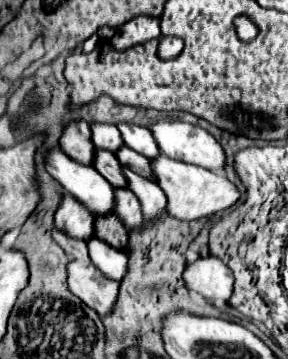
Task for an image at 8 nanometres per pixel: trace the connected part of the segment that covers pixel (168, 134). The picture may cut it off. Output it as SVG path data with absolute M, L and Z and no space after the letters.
M158 121L148 127L162 151L172 159L218 171L226 167L224 147L206 129L182 121Z

